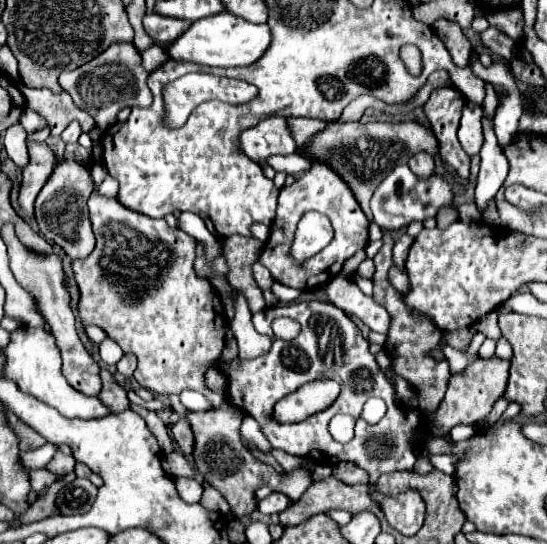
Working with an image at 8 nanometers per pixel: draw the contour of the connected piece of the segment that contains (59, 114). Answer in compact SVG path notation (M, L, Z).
M17 82L17 88L25 96L25 106L35 110L39 116L43 116L47 120L47 124L51 126L51 148L58 156L59 162L64 160L65 144L60 135L63 132L63 126L67 124L67 118L79 120L83 126L83 132L87 134L95 126L90 114L85 114L83 110L77 110L77 106L73 106L73 100L71 100L71 96L67 96L67 92L53 96L45 88L43 90L31 90L31 88L23 86L21 82Z

